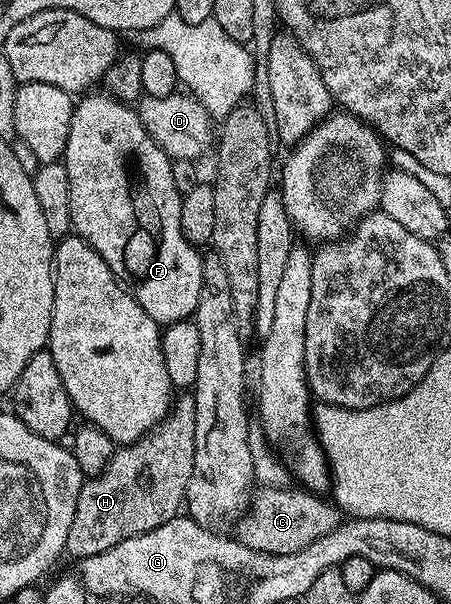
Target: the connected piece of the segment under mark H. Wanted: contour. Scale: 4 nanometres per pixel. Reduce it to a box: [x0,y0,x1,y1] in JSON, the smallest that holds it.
[67,392,195,560]

